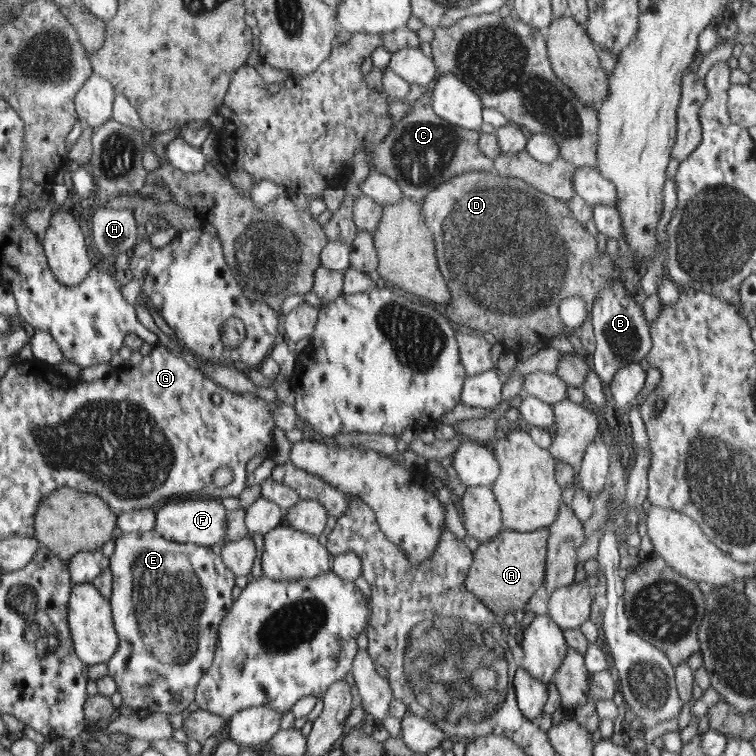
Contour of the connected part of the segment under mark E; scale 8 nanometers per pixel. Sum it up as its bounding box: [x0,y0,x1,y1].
[106,530,234,714]

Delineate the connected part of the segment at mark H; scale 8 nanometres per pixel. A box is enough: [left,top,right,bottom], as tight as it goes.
[92,207,137,261]

